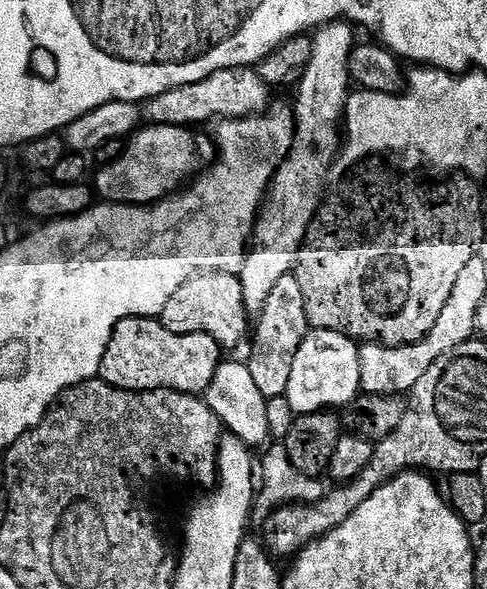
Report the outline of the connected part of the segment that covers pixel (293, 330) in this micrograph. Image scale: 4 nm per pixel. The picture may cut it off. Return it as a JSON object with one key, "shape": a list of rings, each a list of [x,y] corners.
{"shape":[[[296,275],[279,278],[278,284],[267,297],[267,306],[263,306],[263,310],[256,313],[255,327],[251,332],[253,349],[247,357],[251,379],[266,400],[285,395],[287,382],[291,382],[291,366],[295,366],[295,354],[299,354],[299,346],[303,346],[305,335],[310,331],[307,306],[303,302],[303,290]]]}

